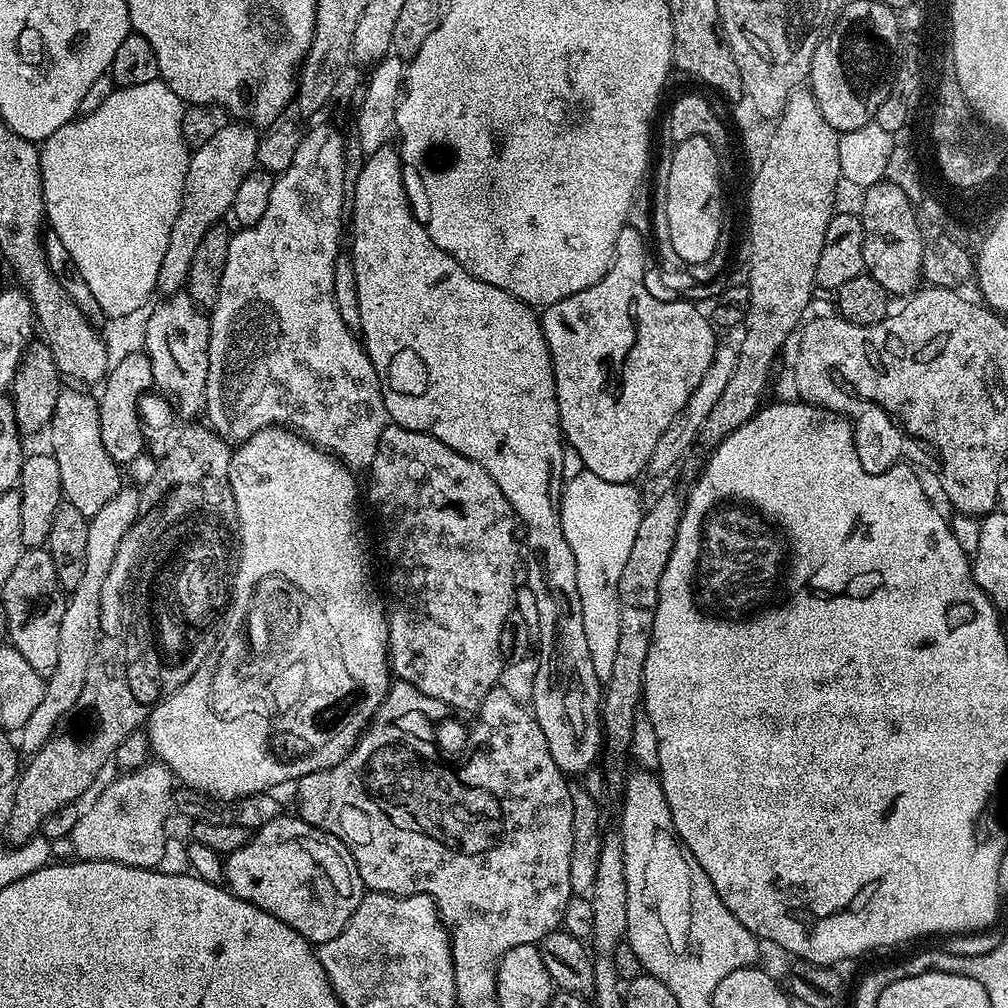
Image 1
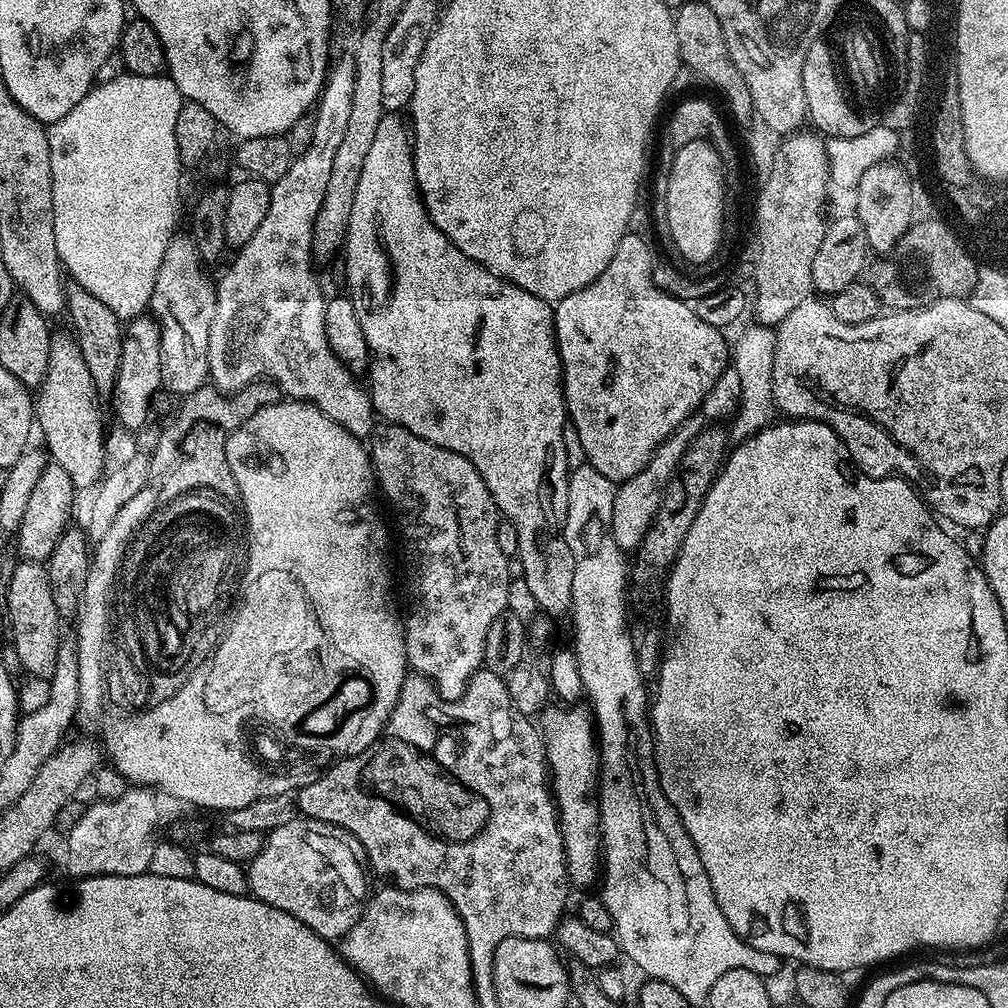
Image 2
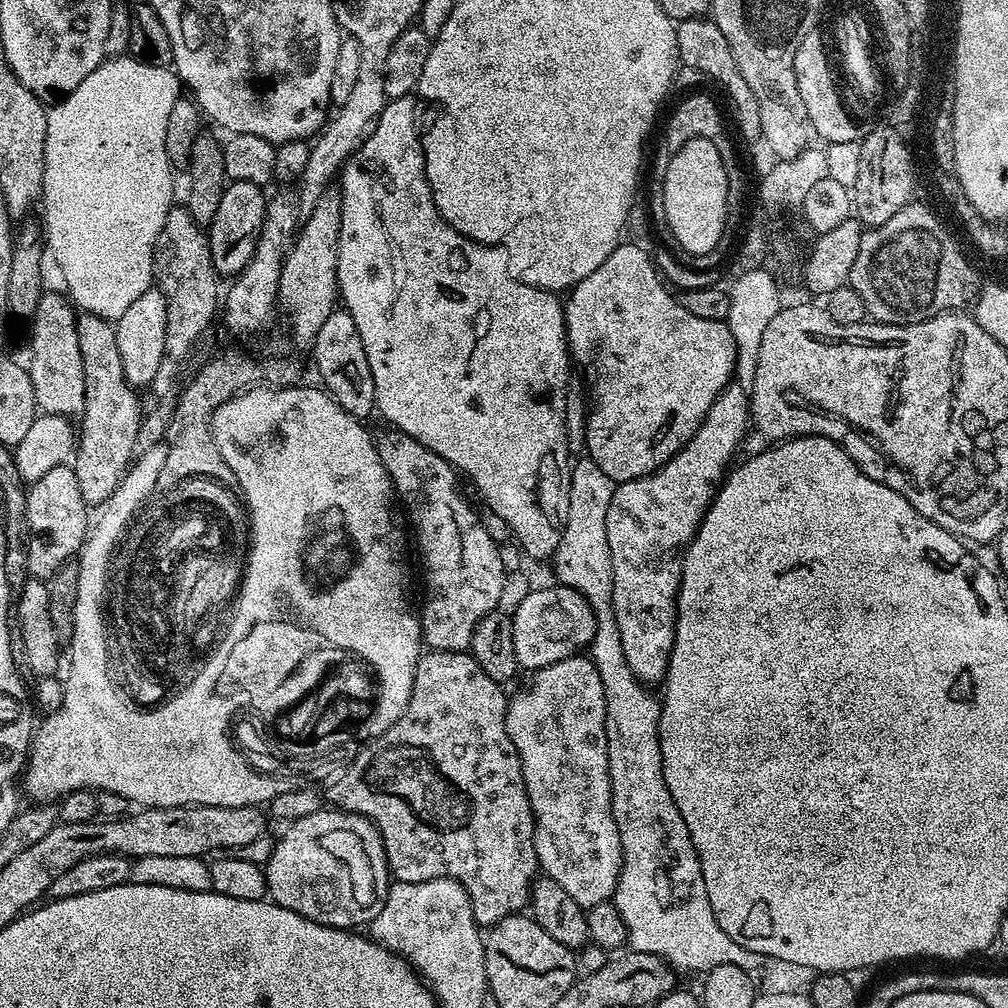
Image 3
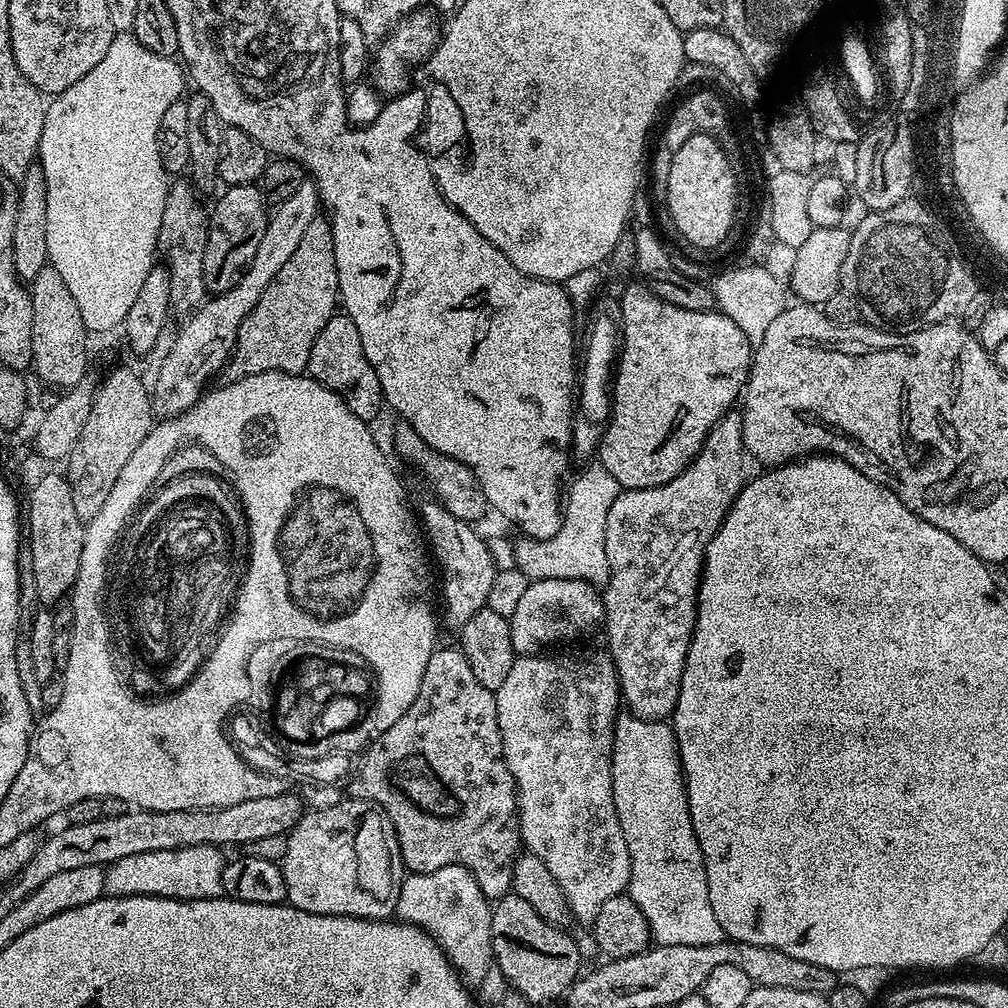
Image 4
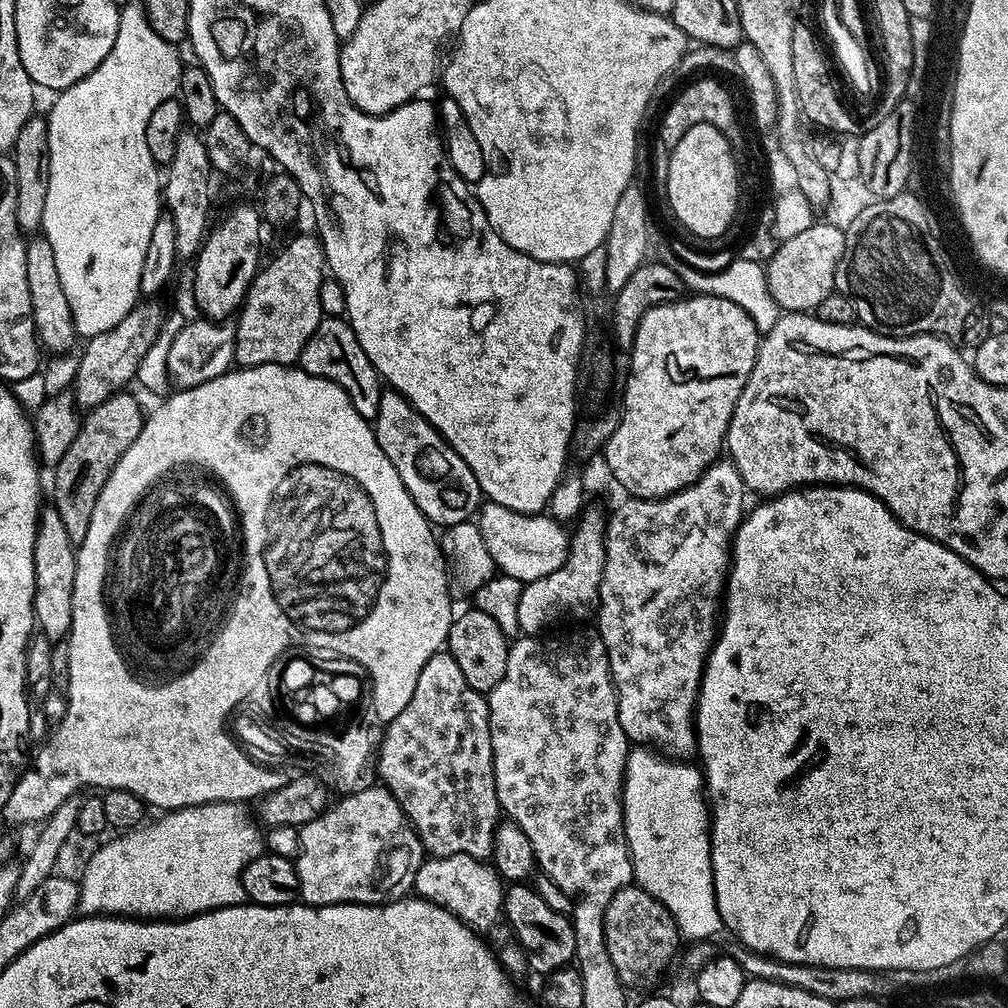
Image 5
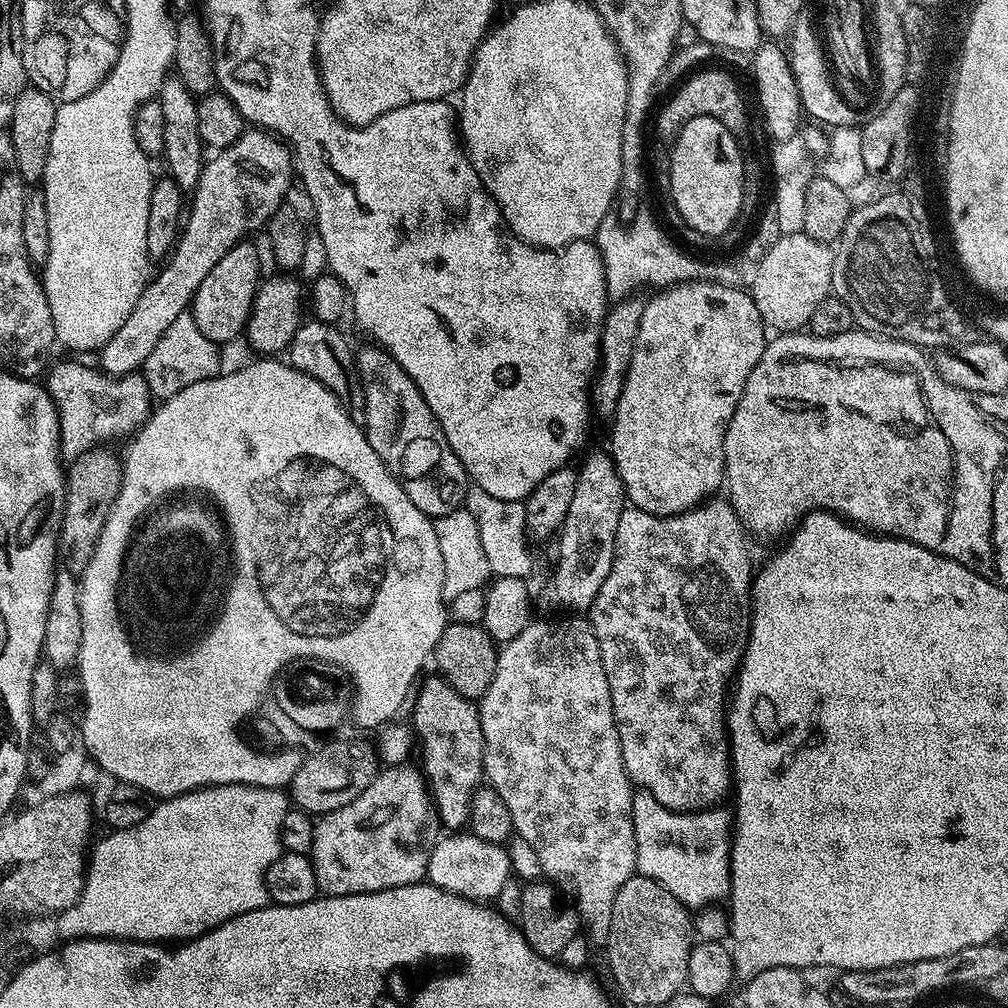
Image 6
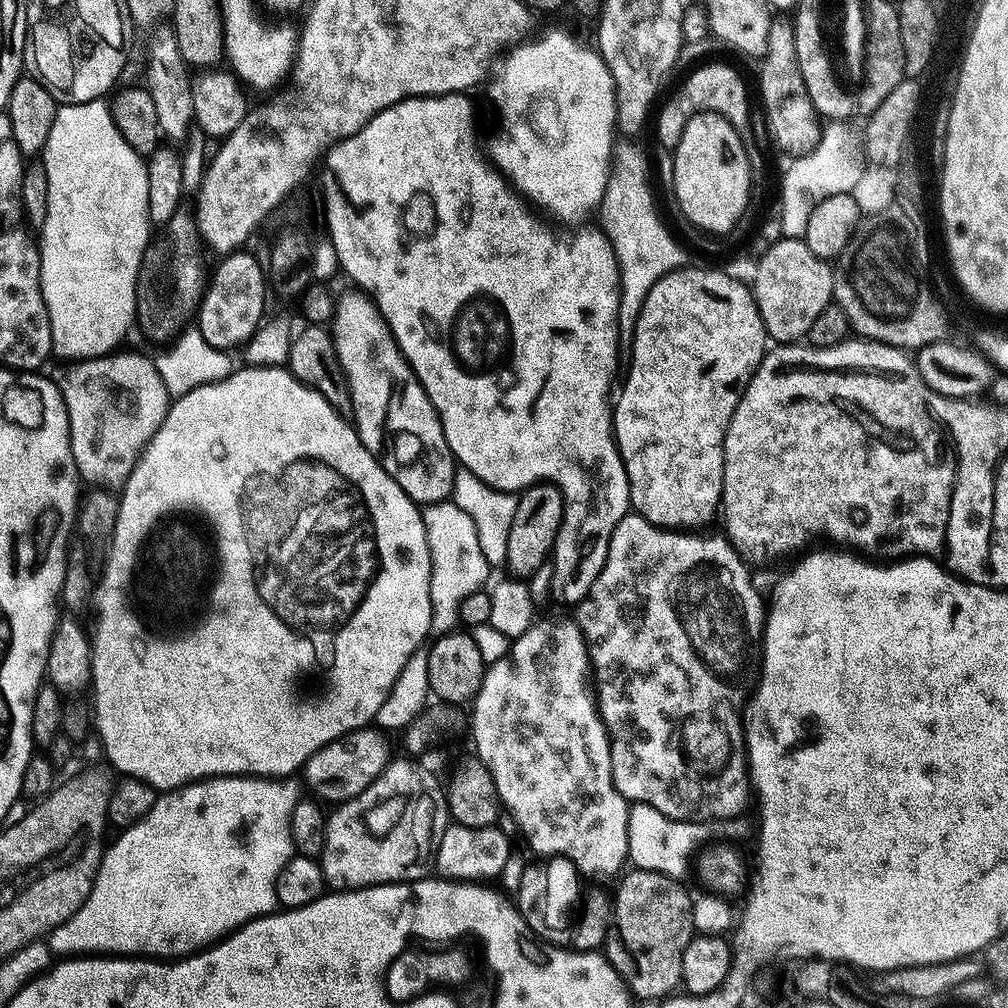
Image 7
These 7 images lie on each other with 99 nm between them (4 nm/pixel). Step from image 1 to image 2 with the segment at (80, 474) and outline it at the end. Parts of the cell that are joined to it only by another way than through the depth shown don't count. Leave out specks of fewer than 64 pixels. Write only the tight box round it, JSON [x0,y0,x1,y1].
[34,335,105,489]

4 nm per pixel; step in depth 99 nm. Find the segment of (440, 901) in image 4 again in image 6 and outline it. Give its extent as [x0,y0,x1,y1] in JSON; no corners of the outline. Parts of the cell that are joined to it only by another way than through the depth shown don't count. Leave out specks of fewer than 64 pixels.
[427,830,513,901]

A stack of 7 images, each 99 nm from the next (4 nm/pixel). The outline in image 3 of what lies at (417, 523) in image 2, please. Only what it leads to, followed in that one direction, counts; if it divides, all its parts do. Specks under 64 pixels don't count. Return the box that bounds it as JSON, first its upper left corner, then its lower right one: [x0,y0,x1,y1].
[375,430,506,652]

